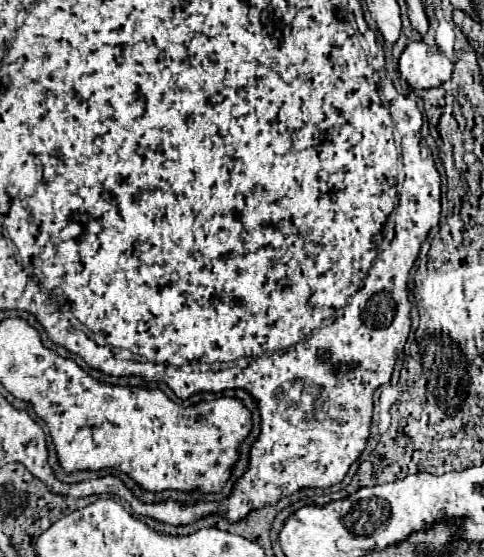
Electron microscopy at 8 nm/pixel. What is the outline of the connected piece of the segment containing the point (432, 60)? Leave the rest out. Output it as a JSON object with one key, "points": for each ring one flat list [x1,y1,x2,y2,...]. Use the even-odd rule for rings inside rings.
{"points":[[410,42,400,56,398,70,412,88,432,88,450,80,452,60,426,42]]}

